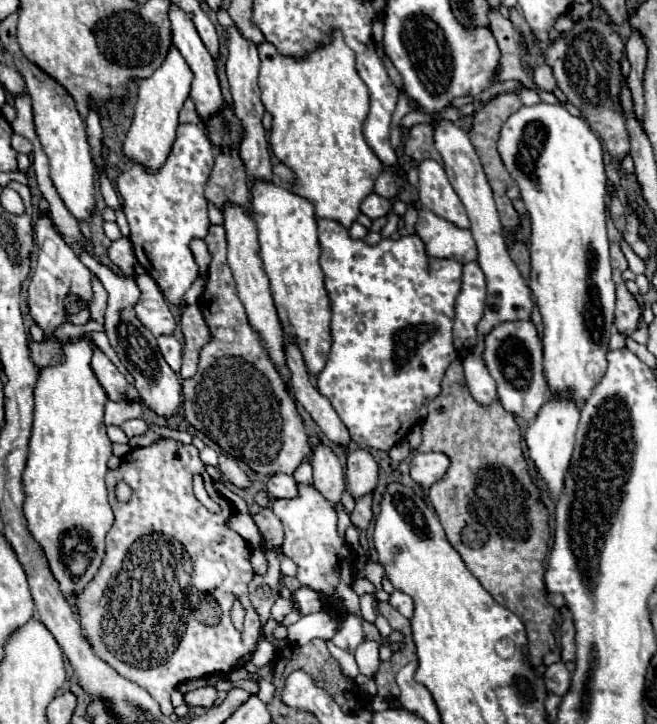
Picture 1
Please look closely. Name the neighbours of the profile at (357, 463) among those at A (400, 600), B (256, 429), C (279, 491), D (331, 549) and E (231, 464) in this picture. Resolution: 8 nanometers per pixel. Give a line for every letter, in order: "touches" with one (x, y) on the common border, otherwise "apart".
A: apart
B: apart
C: apart
D: apart
E: apart

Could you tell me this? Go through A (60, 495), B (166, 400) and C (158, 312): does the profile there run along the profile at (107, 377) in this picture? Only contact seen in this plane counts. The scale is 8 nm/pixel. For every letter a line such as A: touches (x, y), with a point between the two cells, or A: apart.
A: touches (95, 375)
B: touches (136, 391)
C: apart

